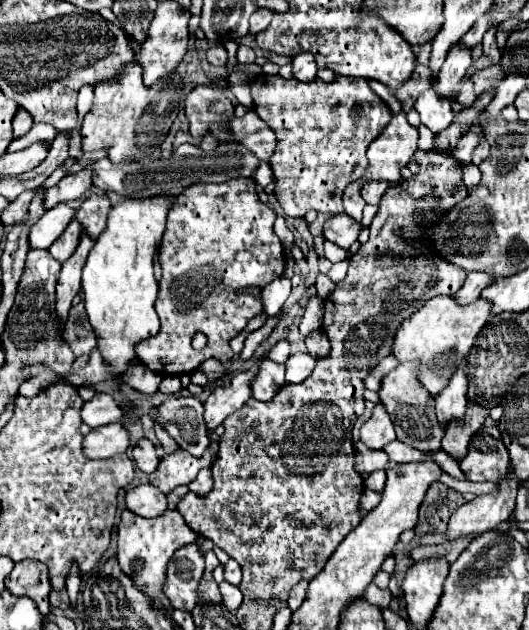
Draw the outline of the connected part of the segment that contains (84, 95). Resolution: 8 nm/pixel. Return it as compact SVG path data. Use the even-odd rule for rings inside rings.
M83 87L83 89L79 91L79 103L77 103L79 123L81 123L81 119L85 117L85 113L87 113L87 109L89 109L89 105L91 105L91 101L93 101L93 87Z

